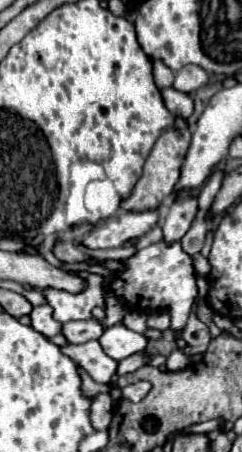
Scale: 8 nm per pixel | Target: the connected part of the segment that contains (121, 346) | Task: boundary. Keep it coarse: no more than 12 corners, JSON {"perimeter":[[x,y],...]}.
{"perimeter":[[115,324],[99,344],[113,360],[145,350],[143,334]]}

